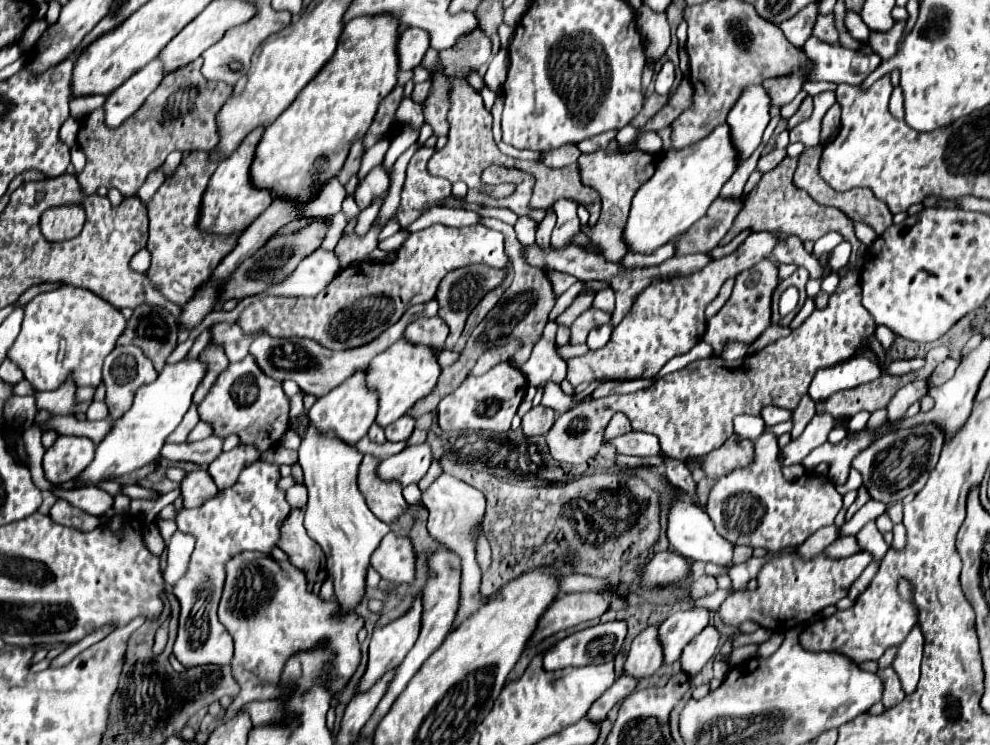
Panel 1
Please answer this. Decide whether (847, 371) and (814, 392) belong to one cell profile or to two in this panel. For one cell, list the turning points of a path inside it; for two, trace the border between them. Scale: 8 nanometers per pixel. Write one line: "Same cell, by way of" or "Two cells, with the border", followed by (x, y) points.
Same cell, by way of (841, 378)

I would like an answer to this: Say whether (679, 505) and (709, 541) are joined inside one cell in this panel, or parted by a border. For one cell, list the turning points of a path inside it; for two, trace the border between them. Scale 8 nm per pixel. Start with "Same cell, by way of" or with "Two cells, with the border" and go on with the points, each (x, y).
Same cell, by way of (692, 526)

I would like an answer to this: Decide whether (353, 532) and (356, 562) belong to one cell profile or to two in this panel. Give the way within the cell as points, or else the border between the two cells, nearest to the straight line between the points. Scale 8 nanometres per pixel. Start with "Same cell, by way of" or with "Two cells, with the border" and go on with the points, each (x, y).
Same cell, by way of (350, 548)

